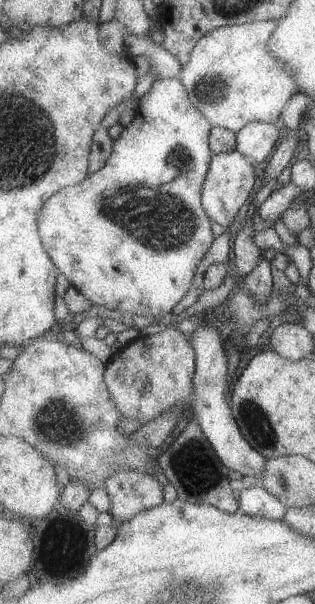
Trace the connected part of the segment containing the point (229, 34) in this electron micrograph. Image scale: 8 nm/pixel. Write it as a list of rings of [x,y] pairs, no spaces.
[[[281,18],[219,27],[195,46],[179,80],[213,127],[238,133],[251,122],[273,123],[283,114],[291,96],[299,92],[293,70],[269,52],[269,40],[279,22]]]

